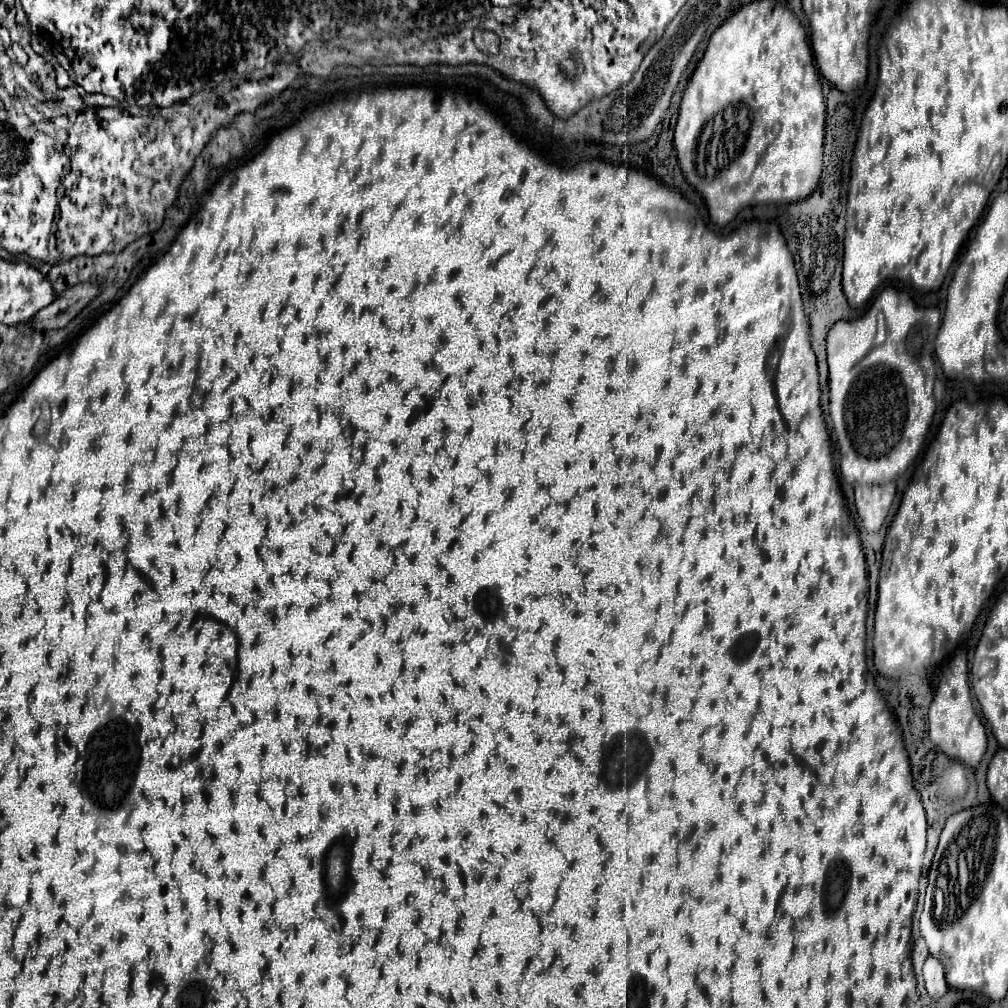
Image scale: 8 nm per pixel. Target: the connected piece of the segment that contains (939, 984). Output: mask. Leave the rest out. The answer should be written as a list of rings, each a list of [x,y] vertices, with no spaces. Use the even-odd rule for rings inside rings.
[[[933,956],[927,958],[925,966],[923,966],[923,976],[925,976],[925,988],[929,992],[929,996],[933,1000],[939,1000],[947,990],[947,982],[945,982],[945,974],[943,974],[943,966],[939,960],[935,960]]]

